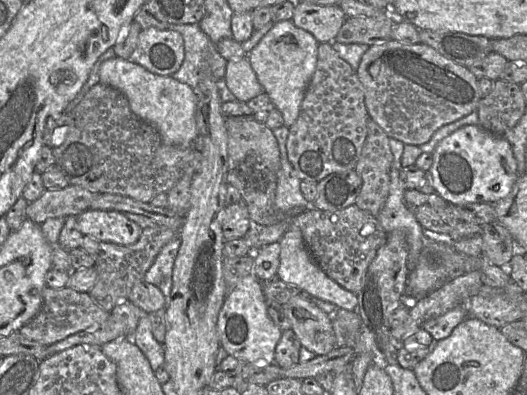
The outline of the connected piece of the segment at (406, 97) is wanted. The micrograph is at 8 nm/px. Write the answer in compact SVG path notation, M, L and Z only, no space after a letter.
M389 40L372 45L362 56L356 74L363 89L364 104L369 117L389 138L397 139L404 144L420 146L427 143L442 126L476 111L482 98L478 79L466 66L447 59L432 47L422 43L404 44Z

